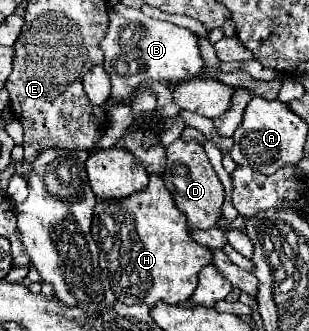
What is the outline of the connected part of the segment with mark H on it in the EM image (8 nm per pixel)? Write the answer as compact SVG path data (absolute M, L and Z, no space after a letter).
M157 174L150 175L147 188L137 194L119 200L99 200L95 206L91 232L93 240L99 246L99 264L105 272L105 278L109 280L115 298L123 304L143 302L149 308L153 308L161 300L167 304L185 304L197 288L199 270L213 260L209 248L197 244L189 236L185 214L175 206L171 194L165 190L163 178Z

